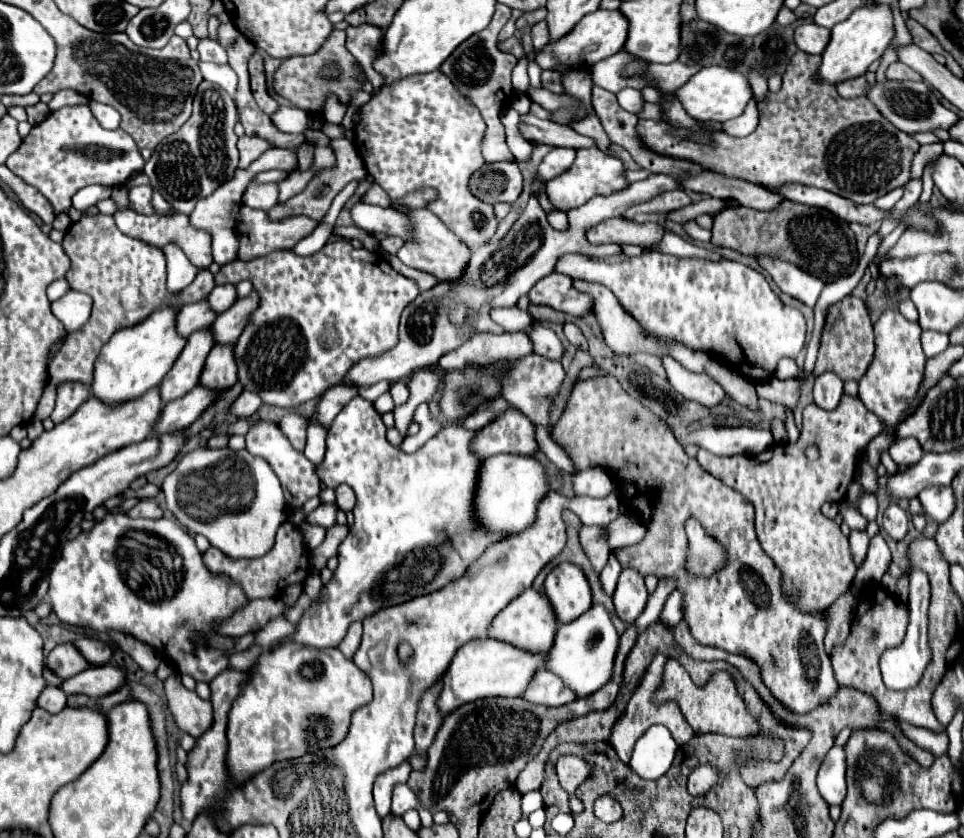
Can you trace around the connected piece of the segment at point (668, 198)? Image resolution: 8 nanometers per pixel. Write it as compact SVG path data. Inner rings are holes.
M676 188L676 190L670 190L670 192L662 192L656 198L644 202L644 204L638 204L638 206L628 208L622 214L622 218L634 220L634 216L638 212L646 212L646 214L648 212L654 212L654 214L658 214L658 212L672 212L672 210L680 210L680 208L684 208L688 204L690 204L690 198L686 196L686 192L680 190L680 188Z

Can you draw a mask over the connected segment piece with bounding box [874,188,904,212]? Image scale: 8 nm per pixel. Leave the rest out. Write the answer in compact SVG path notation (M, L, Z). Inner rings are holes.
M896 188L896 190L884 194L882 198L874 200L874 206L876 206L878 210L882 210L882 212L888 212L888 210L892 210L892 206L902 198L902 194L904 194L904 188Z

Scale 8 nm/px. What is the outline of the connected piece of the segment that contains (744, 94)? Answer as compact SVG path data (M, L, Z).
M706 66L698 74L694 74L682 88L676 90L676 98L682 102L686 112L696 120L726 122L744 112L746 104L752 100L752 88L746 76L742 76L736 70L724 66Z

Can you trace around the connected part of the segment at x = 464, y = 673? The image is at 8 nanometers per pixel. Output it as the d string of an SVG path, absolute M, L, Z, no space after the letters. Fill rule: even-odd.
M476 638L464 644L452 658L450 668L444 672L442 694L438 698L438 708L446 716L456 706L462 706L470 700L488 698L488 696L510 696L518 698L526 692L534 674L546 666L546 652L534 654L512 644L506 644L496 638Z

